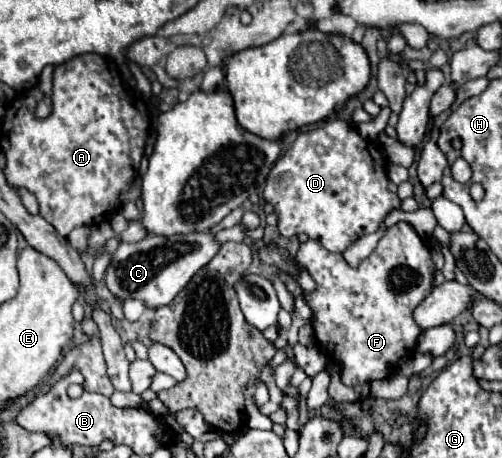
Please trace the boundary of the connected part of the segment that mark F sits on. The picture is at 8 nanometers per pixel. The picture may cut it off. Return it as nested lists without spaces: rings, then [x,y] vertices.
[[[397,223],[387,229],[387,233],[379,239],[375,251],[361,261],[357,269],[349,267],[341,253],[331,253],[317,241],[305,241],[301,243],[297,251],[297,261],[309,271],[309,275],[317,281],[317,291],[305,293],[307,303],[311,305],[315,317],[313,317],[313,329],[317,337],[317,345],[327,351],[327,355],[339,363],[341,367],[341,381],[345,385],[357,385],[363,381],[373,379],[385,379],[391,375],[391,369],[401,357],[413,355],[417,337],[421,329],[415,325],[411,313],[413,307],[421,299],[425,299],[433,289],[433,277],[435,277],[435,263],[431,259],[431,249],[427,241],[423,241],[417,231],[409,223]]]

